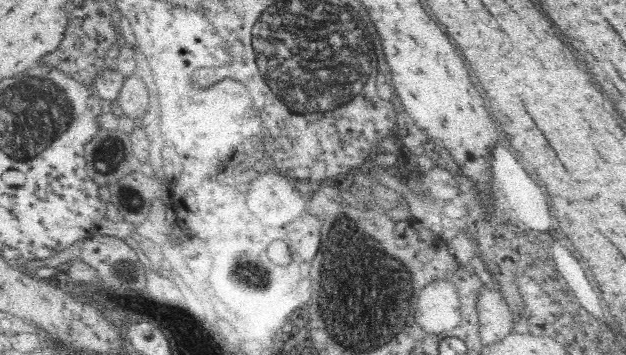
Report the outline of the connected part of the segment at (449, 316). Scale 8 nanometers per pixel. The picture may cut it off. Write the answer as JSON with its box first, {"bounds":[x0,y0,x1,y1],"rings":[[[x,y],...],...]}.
{"bounds":[415,278,460,334],"rings":[[[434,278],[416,299],[415,322],[430,334],[450,332],[460,322],[460,303],[454,283]]]}

